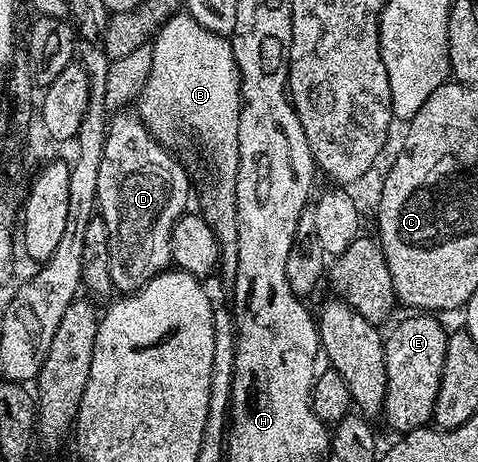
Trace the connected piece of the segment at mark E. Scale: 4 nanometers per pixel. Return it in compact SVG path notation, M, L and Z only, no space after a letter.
M413 313L410 314L410 319L405 319L397 328L394 329L390 335L384 340L385 345L385 360L387 361L387 393L385 394L385 405L383 408L383 420L390 427L391 430L397 431L396 433L404 433L407 431L414 431L420 427L426 426L432 420L433 406L437 400L437 394L439 393L439 381L443 377L443 361L445 360L445 354L447 353L447 341L449 340L449 331L447 327L444 327L440 323L440 318L434 317L429 313Z

